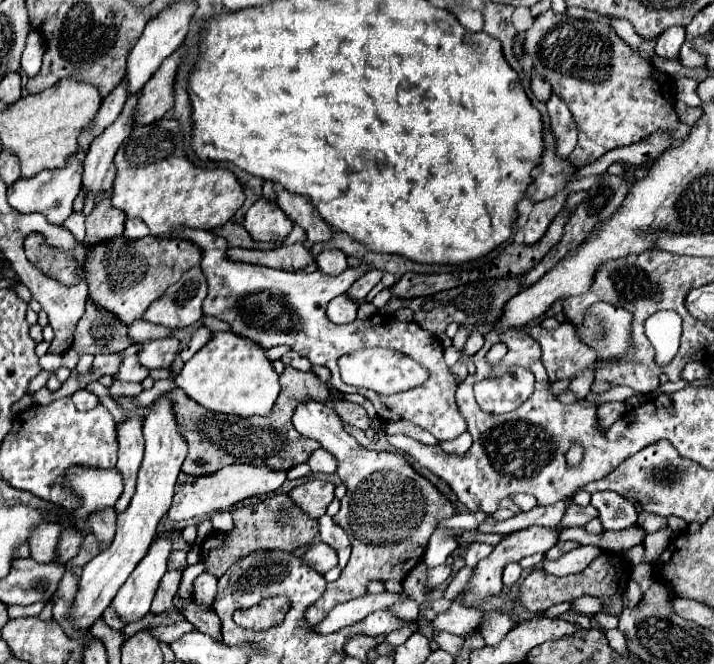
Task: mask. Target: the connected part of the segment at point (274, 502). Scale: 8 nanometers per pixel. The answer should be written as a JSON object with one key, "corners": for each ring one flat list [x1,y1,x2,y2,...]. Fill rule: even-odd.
{"corners":[[277,493,271,499,265,499,257,505,249,505,249,507,241,507,237,511,233,511,233,519,235,519,235,529,231,533,219,533,213,531,207,541,203,543,203,557,201,561,207,565,207,571,215,577,221,577,235,561,251,555,253,551,275,551,275,549,283,549,283,551,295,551,299,547,311,545,311,541,315,539,315,535,319,533,317,529,317,521,309,519,307,515,303,515,301,511,297,515,293,515,289,511,291,507,291,499,285,493],[285,511,285,521,279,523,277,521,277,513]]}

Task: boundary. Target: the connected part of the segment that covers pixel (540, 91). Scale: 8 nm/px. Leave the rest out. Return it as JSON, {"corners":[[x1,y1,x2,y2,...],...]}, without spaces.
{"corners":[[533,75,533,79,531,79,531,91,533,91,533,95,535,95,539,101,543,101,543,103,547,103,549,97,551,97,551,87,547,85,547,81,543,81,543,79,537,77,537,75]]}

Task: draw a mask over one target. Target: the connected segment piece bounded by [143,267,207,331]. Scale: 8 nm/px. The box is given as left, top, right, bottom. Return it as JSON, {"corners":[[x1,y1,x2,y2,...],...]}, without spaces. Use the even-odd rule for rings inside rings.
{"corners":[[193,267,175,285,171,285,157,301,149,305,149,309,143,315,143,321,163,325,173,331,185,329,203,317,201,303,205,295,205,275,201,267]]}

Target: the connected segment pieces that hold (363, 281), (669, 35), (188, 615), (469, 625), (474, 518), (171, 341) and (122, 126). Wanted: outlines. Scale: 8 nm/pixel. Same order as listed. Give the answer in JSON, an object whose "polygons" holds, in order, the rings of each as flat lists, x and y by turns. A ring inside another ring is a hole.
{"polygons":[[[371,269,367,275,363,275,361,279,357,279,349,289,347,289,347,297,351,297,353,301,363,301,367,297,367,293,381,281,383,271,379,269]],[[669,27,665,33,661,33,657,37,655,53,663,59,677,59,683,41,685,41,685,29,683,27]],[[191,601,181,613,183,613,183,617,185,617,191,625,195,625,197,631,203,631,205,635,213,635,215,639,221,641,221,635,219,635,221,623,219,623,219,617,215,615,213,609,203,607,203,605]],[[454,601,451,605,451,611,437,615,429,623,429,627,431,629,439,629,439,631,447,631,447,633,455,633,455,635,467,637,467,635,471,635,479,627,481,617,483,617,483,611,463,607]],[[473,511,473,513,463,513,459,517,443,519,429,539,429,545,427,545,427,551,423,557,425,565,427,567,443,565,445,559,457,549,457,545,459,545,457,539,465,531,475,531,483,519,487,519,487,513,483,513,483,511]],[[165,337,157,341,147,341,139,349,139,365,145,369,171,367,179,349,179,341,175,337]],[[131,95,127,99,123,113,119,119,109,125,89,147,85,157,85,171,83,171,83,191,87,195,103,197,111,191,111,183,115,179,115,151,131,133,131,115,135,113,139,95]]]}

